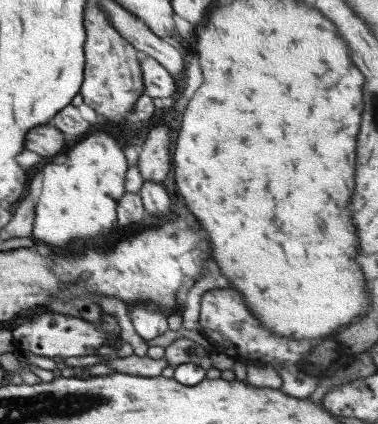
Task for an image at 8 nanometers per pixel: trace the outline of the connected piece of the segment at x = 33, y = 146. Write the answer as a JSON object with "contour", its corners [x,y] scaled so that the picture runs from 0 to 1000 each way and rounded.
{"contour":[[[114,290],[103,302],[82,302],[71,314],[66,349],[98,358],[111,370],[159,366],[180,342],[172,340],[180,323],[167,321],[161,309],[132,290]]]}

